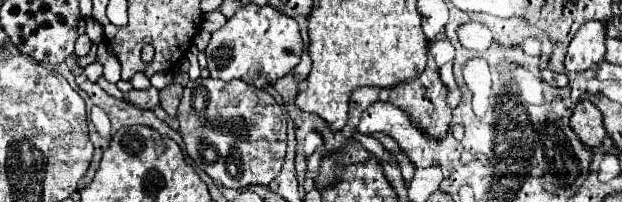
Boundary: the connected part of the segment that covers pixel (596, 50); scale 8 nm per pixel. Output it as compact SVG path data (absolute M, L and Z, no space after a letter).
M602 21L584 23L568 45L566 69L578 73L590 69L592 65L598 65L604 59L604 39L606 25Z

